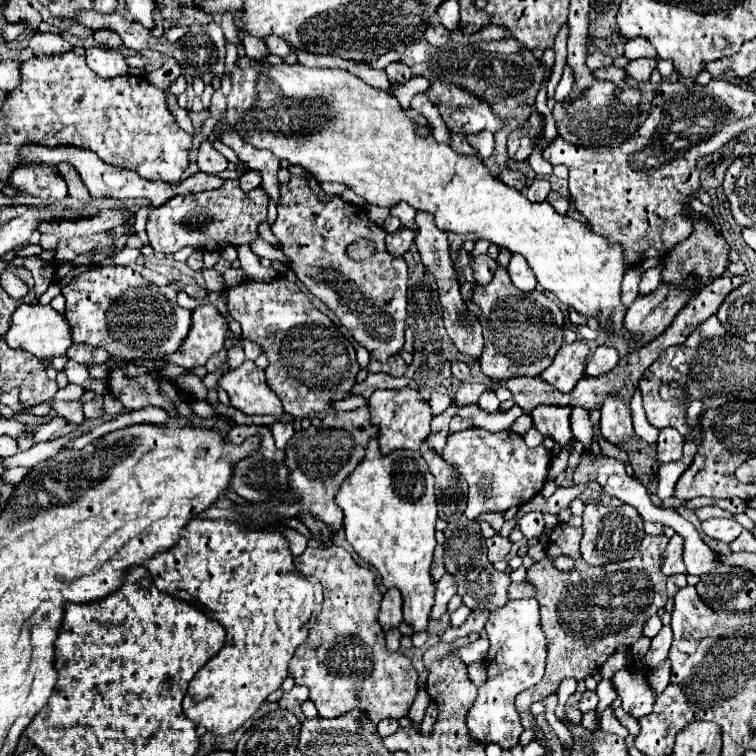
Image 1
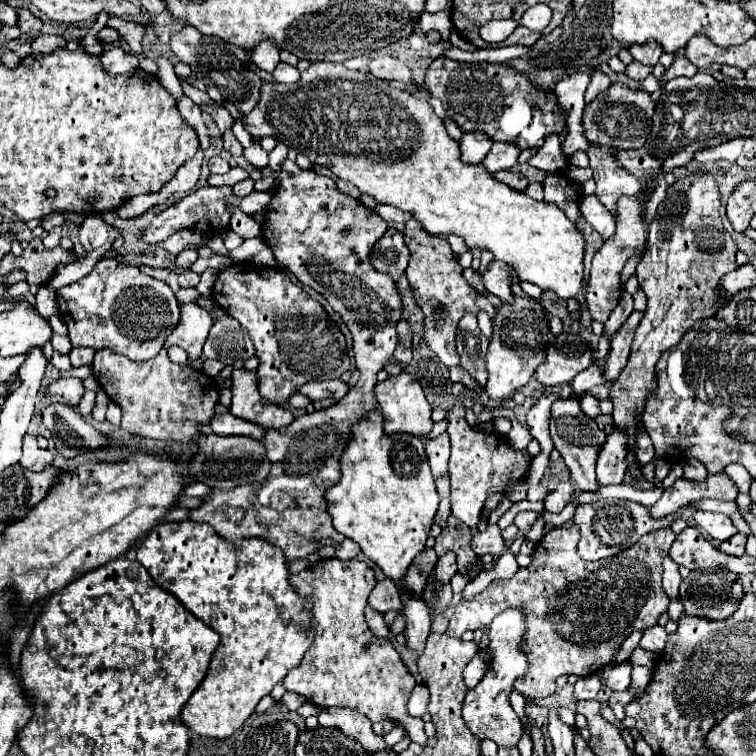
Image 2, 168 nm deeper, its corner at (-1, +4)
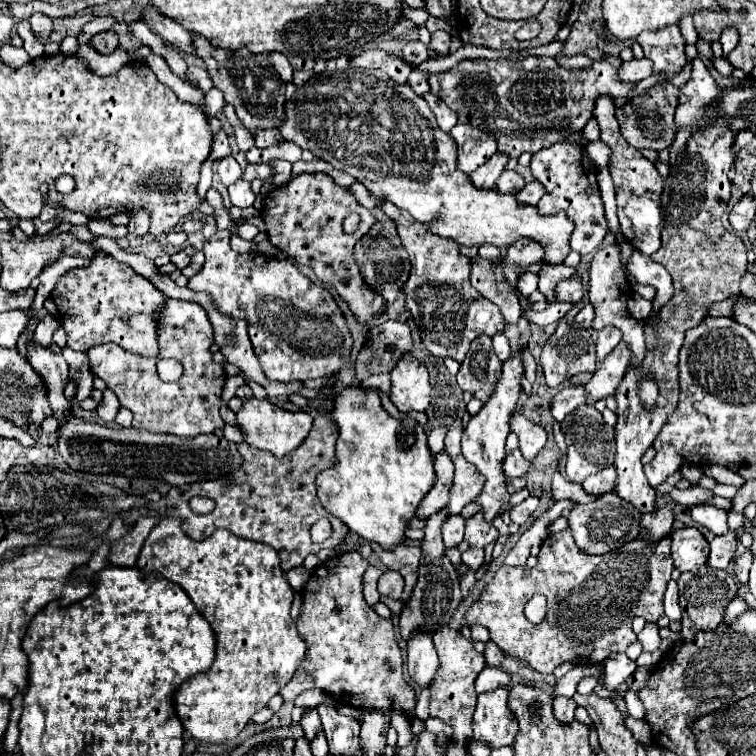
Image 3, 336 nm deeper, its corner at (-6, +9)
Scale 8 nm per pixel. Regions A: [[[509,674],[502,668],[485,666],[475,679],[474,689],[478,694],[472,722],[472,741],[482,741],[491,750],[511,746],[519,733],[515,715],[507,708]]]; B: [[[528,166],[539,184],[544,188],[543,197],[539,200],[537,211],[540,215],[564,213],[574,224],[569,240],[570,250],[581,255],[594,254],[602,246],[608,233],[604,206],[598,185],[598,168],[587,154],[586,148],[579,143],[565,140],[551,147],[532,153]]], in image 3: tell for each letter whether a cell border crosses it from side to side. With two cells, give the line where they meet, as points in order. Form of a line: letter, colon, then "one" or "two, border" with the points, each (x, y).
A: two, border (507, 688), (499, 686), (496, 689), (478, 694)
B: one

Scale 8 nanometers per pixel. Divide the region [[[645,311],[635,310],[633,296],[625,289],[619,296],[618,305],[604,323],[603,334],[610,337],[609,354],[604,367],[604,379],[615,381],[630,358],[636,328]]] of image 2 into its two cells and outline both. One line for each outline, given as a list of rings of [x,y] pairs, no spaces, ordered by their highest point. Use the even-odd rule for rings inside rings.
[[[624,289],[621,292],[621,296],[619,296],[618,305],[610,313],[608,321],[604,323],[603,334],[611,338],[622,327],[622,324],[626,322],[632,311],[634,311],[633,296]]]
[[[635,310],[618,331],[610,338],[609,354],[604,367],[604,379],[615,381],[626,367],[630,358],[632,343],[635,338],[636,328],[640,325],[645,311]]]

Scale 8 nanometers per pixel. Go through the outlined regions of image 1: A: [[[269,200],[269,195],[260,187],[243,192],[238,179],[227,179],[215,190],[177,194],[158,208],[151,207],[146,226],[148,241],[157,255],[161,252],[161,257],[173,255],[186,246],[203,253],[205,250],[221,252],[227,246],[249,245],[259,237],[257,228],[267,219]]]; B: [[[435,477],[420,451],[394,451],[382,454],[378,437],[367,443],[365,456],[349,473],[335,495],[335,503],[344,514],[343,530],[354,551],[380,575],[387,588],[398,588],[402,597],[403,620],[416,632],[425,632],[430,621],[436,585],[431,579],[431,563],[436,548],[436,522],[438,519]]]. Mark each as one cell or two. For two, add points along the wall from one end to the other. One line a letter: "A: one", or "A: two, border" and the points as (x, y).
A: one
B: one

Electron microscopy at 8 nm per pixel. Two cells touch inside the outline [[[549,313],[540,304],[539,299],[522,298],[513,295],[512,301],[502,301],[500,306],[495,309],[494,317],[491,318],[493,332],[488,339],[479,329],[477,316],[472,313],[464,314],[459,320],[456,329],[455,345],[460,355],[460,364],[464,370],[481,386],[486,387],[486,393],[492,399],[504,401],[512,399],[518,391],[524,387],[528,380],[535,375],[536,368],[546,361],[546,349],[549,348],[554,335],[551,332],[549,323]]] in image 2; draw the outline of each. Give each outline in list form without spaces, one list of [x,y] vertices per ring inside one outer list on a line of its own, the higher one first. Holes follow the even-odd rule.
[[[513,295],[512,301],[502,301],[491,318],[493,332],[485,357],[488,373],[486,393],[492,399],[512,399],[535,375],[536,368],[546,361],[546,349],[554,335],[551,332],[549,313],[539,299]]]
[[[464,314],[456,329],[455,345],[464,370],[481,386],[485,386],[488,373],[485,365],[489,339],[479,329],[477,316]]]

